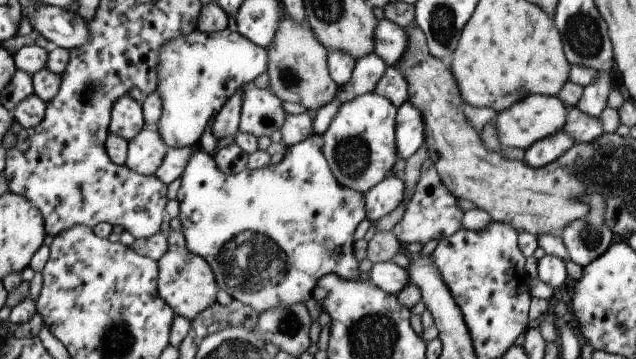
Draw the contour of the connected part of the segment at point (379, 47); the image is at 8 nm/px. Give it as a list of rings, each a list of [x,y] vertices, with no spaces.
[[[388,19],[376,23],[373,38],[373,52],[387,67],[392,67],[402,58],[407,49],[407,34],[403,28]]]

